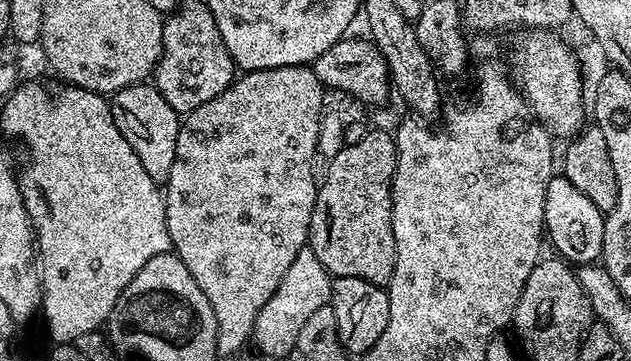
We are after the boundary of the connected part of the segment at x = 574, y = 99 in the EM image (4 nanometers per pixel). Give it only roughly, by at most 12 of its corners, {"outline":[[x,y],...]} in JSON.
{"outline":[[555,31],[516,40],[510,75],[553,137],[585,127],[580,64]]}

